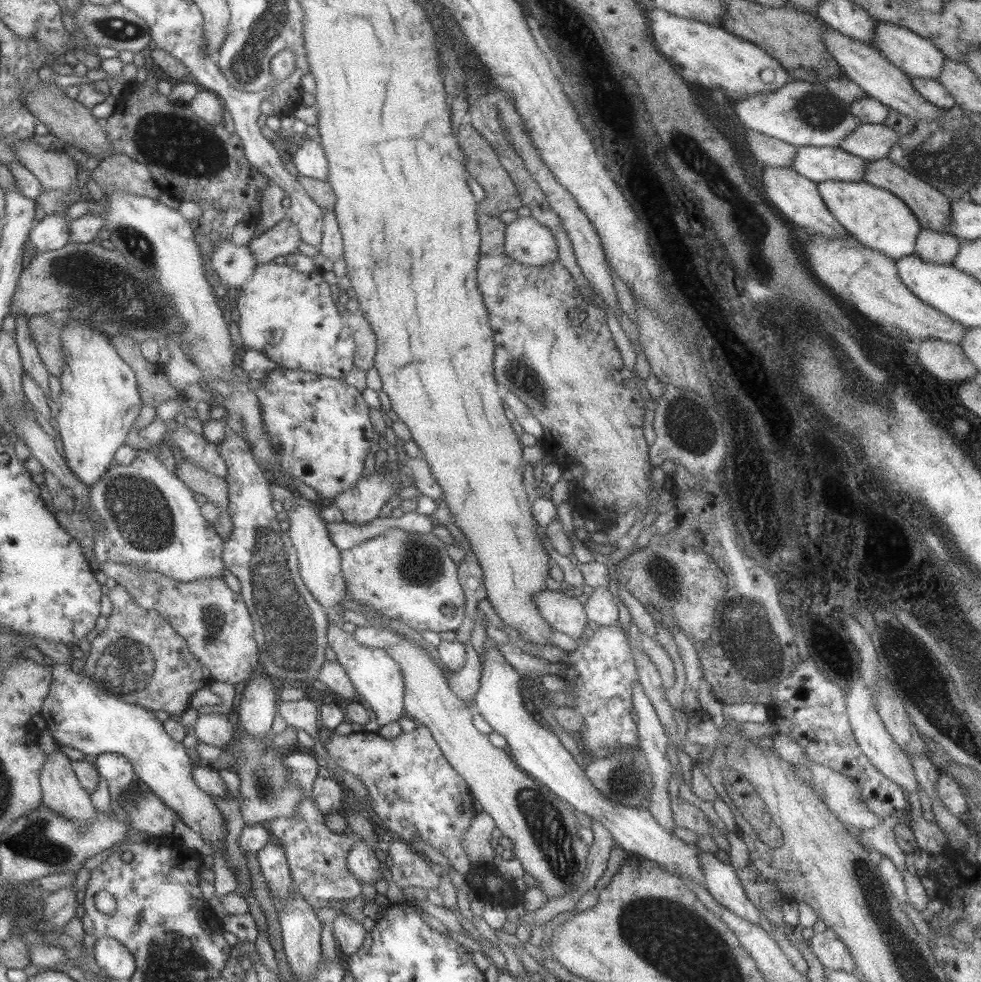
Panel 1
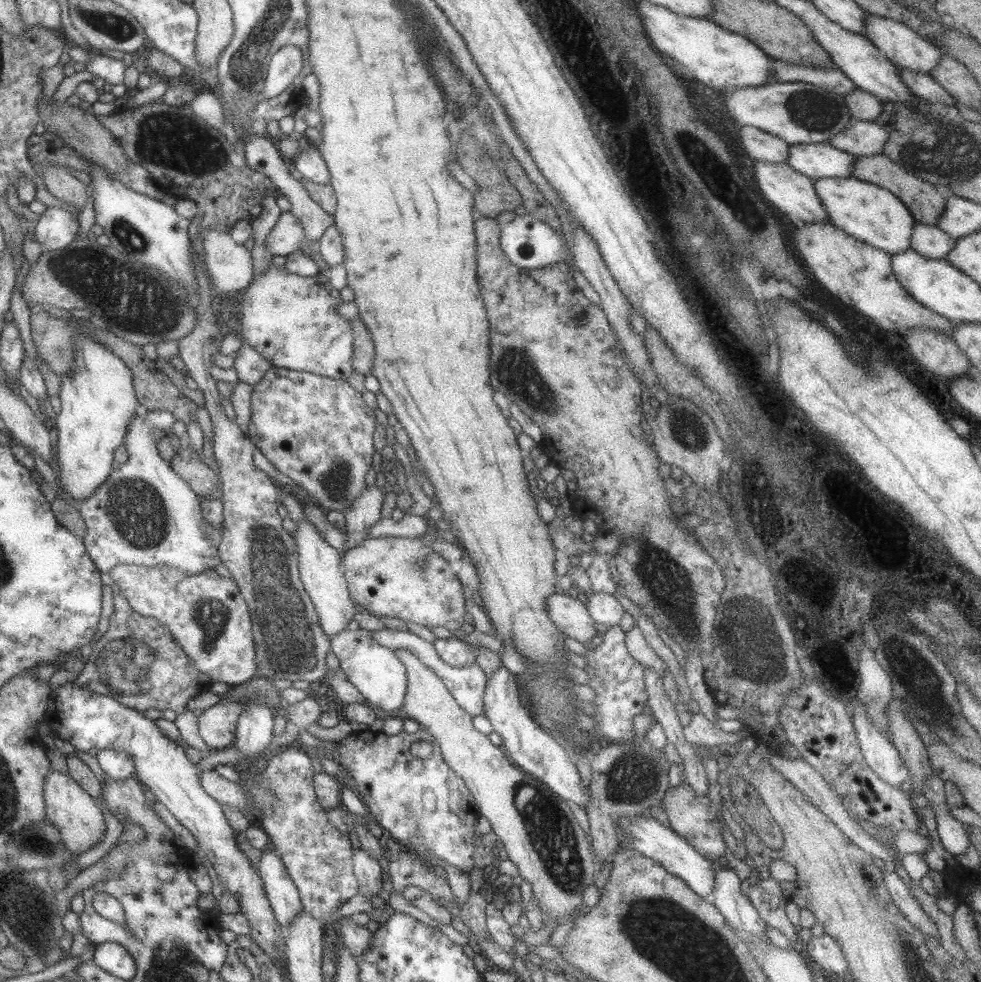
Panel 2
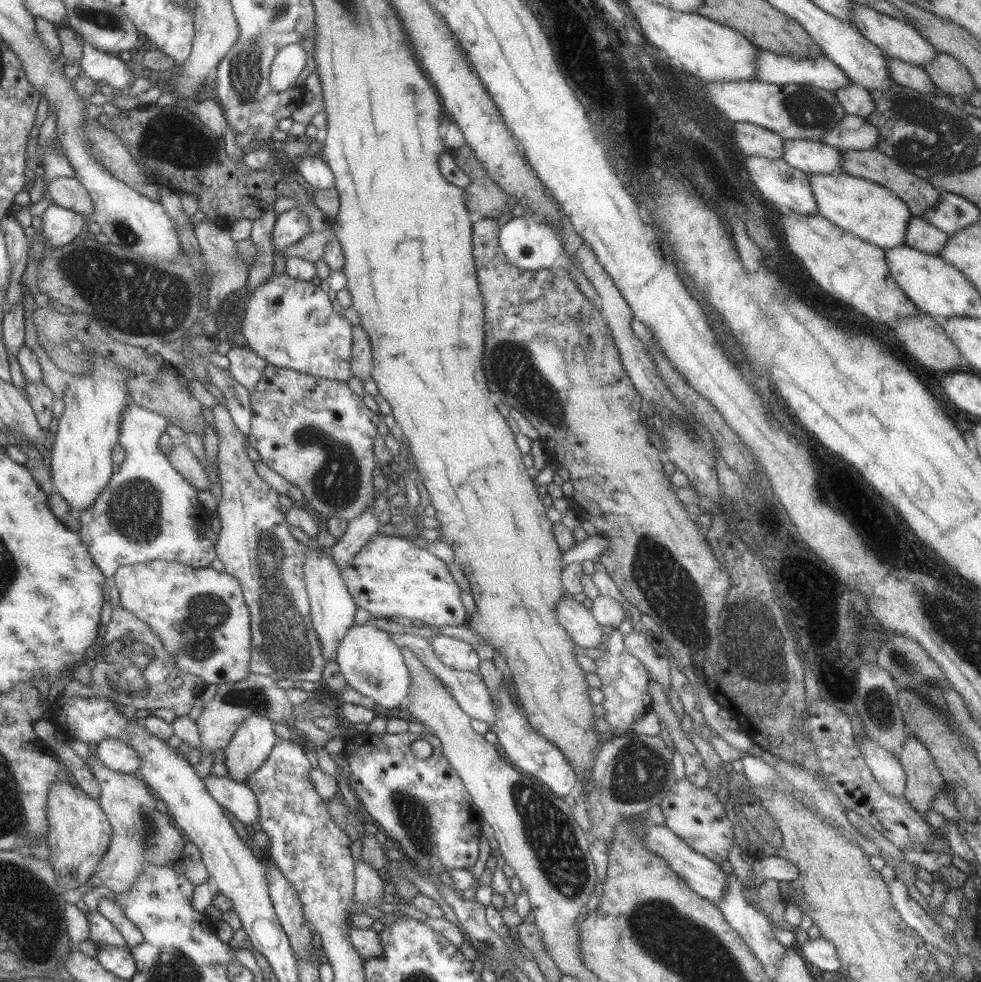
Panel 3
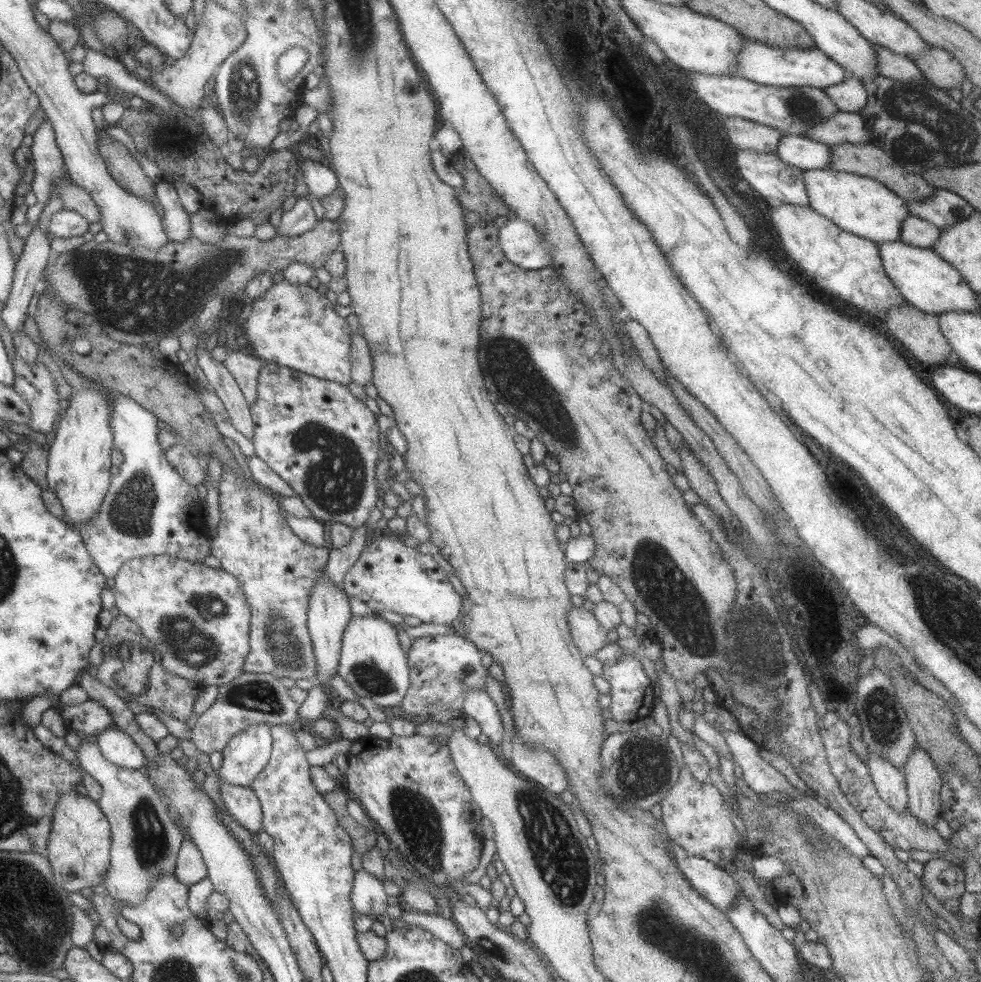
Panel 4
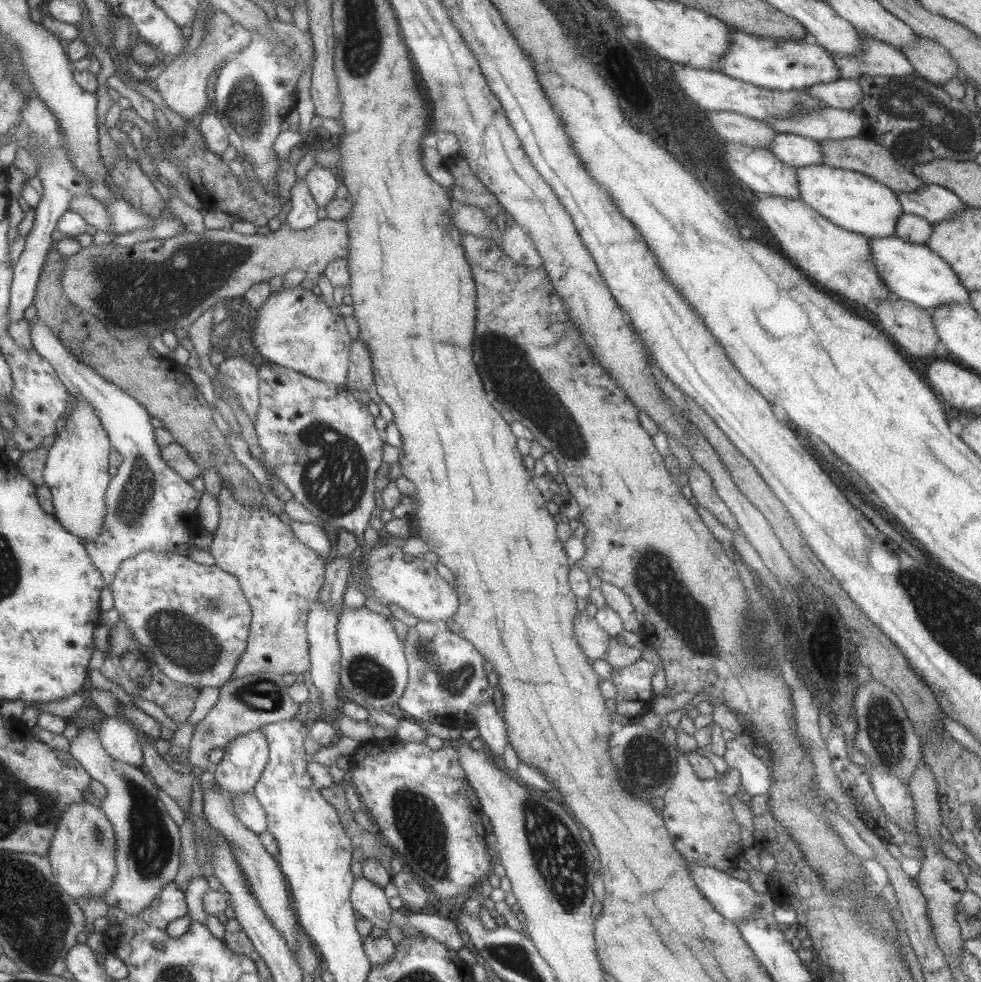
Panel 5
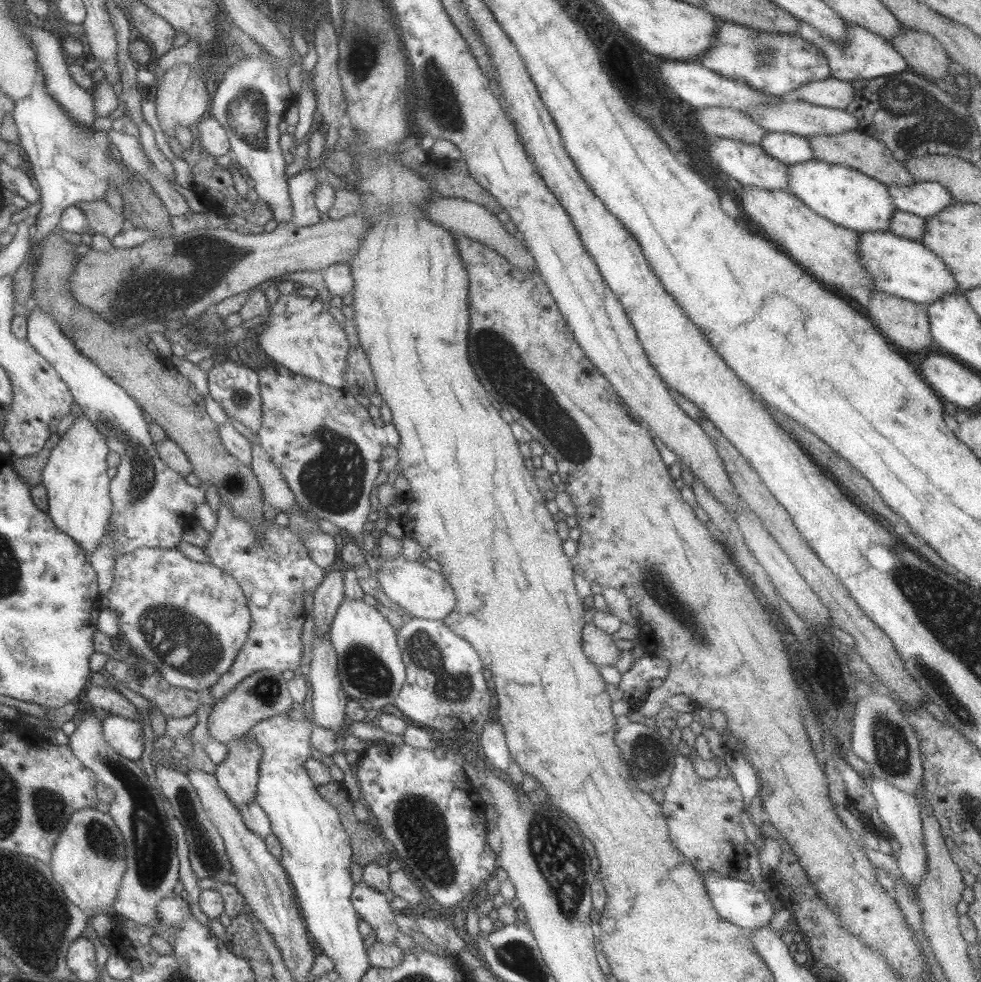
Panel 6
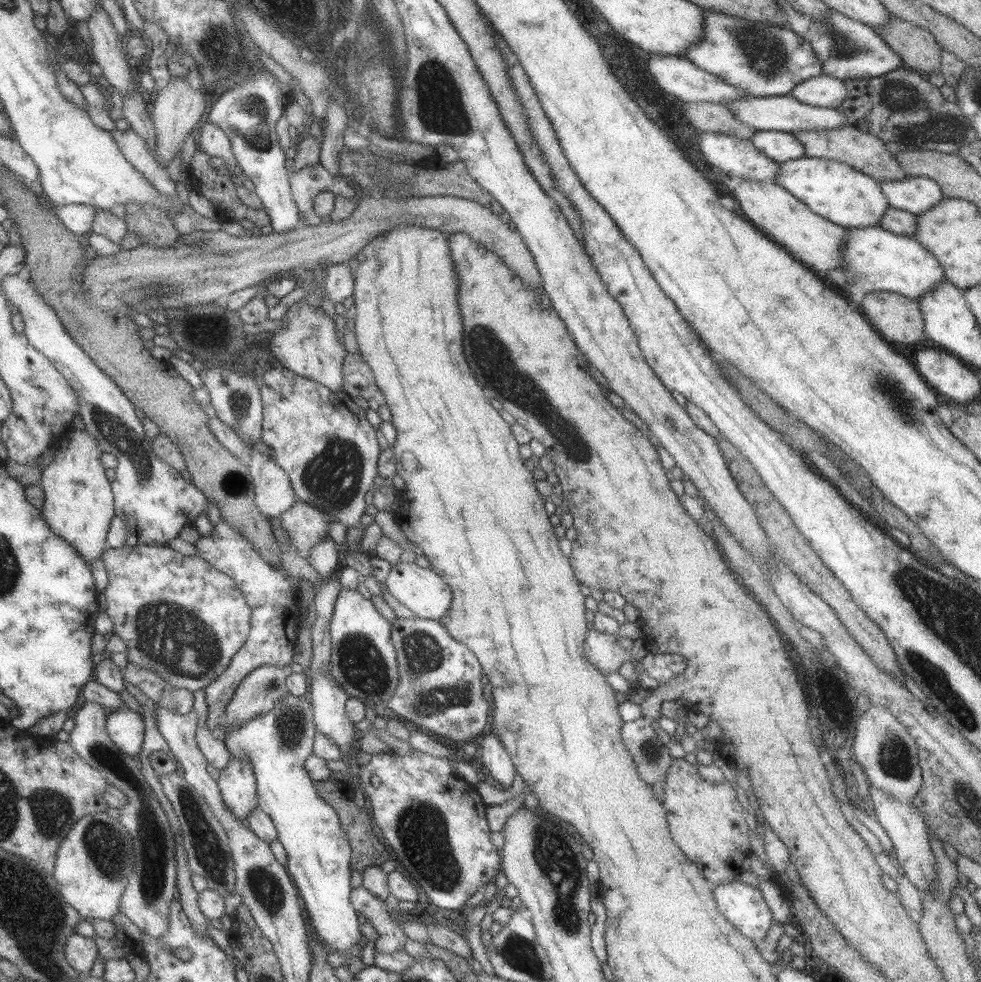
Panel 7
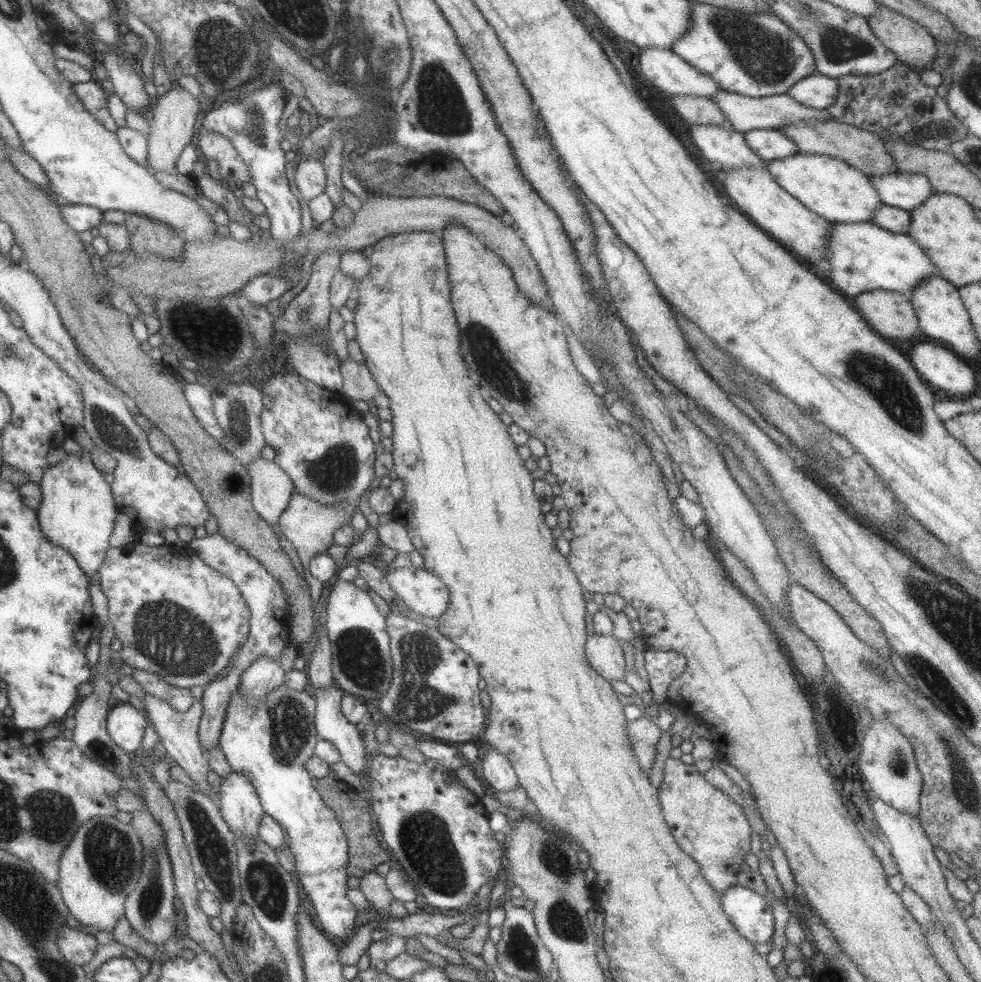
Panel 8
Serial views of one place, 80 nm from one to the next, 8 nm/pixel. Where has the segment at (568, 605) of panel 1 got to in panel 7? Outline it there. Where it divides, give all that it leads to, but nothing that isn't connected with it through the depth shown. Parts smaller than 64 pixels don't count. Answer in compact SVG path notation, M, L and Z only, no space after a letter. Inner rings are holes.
M595 629L586 634L583 653L587 661L601 674L617 673L623 663L632 661L629 649L617 644L617 636L597 632Z

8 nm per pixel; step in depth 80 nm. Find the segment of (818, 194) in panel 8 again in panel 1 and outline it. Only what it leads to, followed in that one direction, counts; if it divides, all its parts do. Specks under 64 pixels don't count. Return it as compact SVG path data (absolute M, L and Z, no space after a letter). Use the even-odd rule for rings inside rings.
M823 181L816 183L827 210L848 234L866 247L893 260L914 254L915 237L922 227L909 207L888 190L865 181Z

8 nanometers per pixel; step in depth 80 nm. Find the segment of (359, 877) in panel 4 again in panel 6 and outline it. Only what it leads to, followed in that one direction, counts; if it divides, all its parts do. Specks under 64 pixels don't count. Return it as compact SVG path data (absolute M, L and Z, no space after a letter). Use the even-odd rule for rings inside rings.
M362 880L352 888L350 901L358 914L372 928L377 941L383 944L394 944L397 925L392 905L385 895L367 886Z

